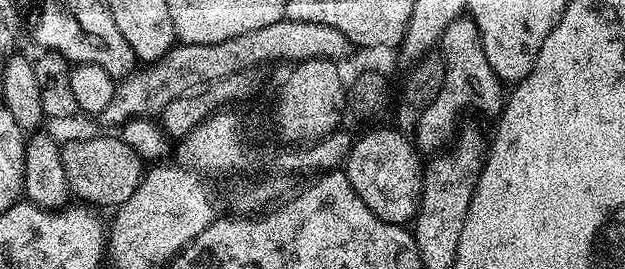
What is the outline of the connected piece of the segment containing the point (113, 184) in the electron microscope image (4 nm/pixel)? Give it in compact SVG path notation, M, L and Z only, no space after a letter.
M103 133L107 134L99 134L96 138L75 138L72 142L67 143L64 141L59 155L61 156L61 164L65 168L67 187L80 203L91 208L96 208L95 206L117 208L121 204L125 204L125 200L129 200L129 196L133 196L133 192L137 192L139 182L145 173L145 162L144 159L137 156L137 152L133 152L133 148L129 148L129 144L125 144L123 137L115 135L114 138L111 135L114 133Z

